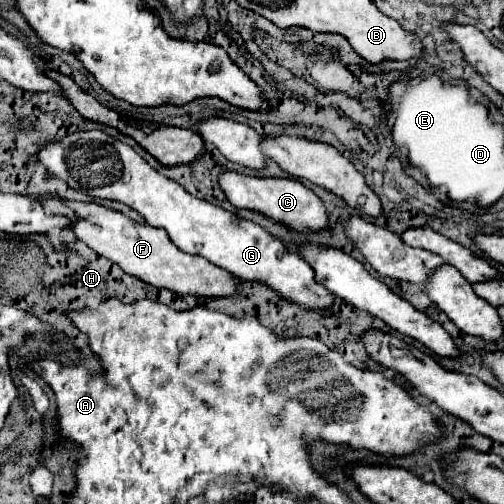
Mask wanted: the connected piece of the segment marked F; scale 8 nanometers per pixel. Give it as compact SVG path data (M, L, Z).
M42 197L46 203L46 211L58 211L74 219L74 235L78 241L92 247L100 257L106 257L120 265L126 273L136 275L138 279L154 285L164 287L180 295L194 295L194 297L230 297L236 295L240 289L240 279L230 275L226 269L220 269L206 261L204 257L194 257L180 251L168 233L160 227L150 227L136 223L122 215L120 211L106 209L96 203L80 203L80 201L64 201L56 197Z

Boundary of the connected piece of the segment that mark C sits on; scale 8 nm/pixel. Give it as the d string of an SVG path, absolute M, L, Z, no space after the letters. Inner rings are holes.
M226 171L220 175L220 187L226 193L226 199L238 209L250 209L266 215L274 223L282 223L292 231L326 231L330 229L326 207L322 205L320 197L306 189L300 181L292 179L262 179L262 177L248 177L240 173Z

